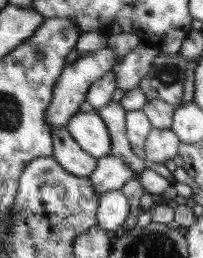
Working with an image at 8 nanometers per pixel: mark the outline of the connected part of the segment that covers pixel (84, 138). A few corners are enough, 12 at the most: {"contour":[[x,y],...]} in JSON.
{"contour":[[94,110],[74,115],[68,132],[97,159],[111,154],[111,133]]}

